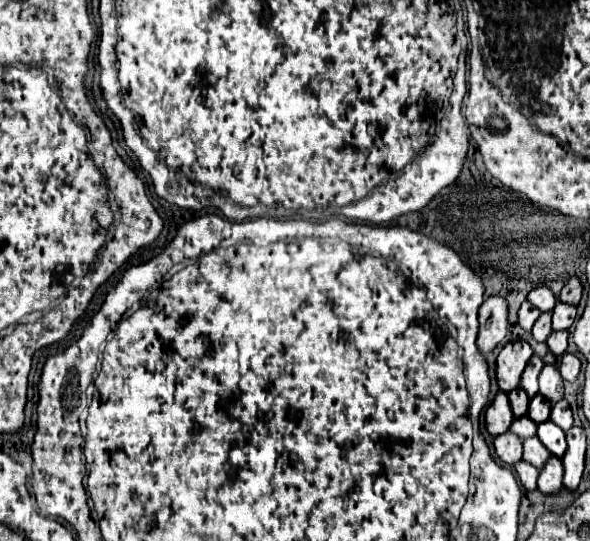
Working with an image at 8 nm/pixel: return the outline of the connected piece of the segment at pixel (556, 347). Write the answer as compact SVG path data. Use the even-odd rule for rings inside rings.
M568 329L554 331L554 333L546 339L546 343L548 343L548 347L550 347L552 353L560 355L560 353L566 351L566 347L568 347Z

